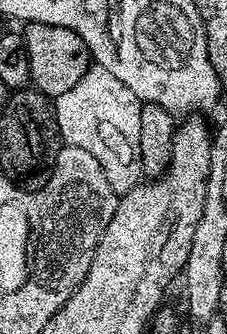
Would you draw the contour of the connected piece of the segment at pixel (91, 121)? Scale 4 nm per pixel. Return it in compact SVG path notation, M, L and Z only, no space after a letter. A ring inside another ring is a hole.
M93 65L70 88L70 92L62 92L62 96L55 99L55 104L60 107L60 124L67 134L68 141L76 142L78 138L100 138L104 122L108 122L108 150L98 159L102 166L102 171L106 172L106 179L110 180L110 187L113 188L117 196L130 192L135 186L142 182L142 152L138 152L138 127L141 126L140 99L118 80L118 76L113 76L106 72L106 68ZM100 118L120 118L120 120L104 120L98 122Z

